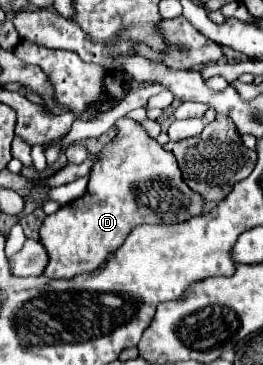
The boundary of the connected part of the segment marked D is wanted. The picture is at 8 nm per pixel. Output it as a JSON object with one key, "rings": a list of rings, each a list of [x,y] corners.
{"rings":[[[120,117],[116,127],[116,137],[100,151],[100,159],[90,173],[86,195],[62,205],[54,215],[48,215],[40,227],[40,241],[50,255],[44,275],[50,279],[74,279],[76,275],[92,273],[126,241],[136,225],[172,225],[202,213],[204,201],[192,193],[180,177],[174,155],[164,151],[162,145],[130,117]]]}

